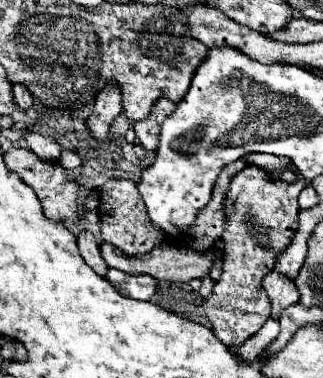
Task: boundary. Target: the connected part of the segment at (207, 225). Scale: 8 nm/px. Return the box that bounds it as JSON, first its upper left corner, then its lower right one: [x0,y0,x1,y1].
[191,158,245,250]

